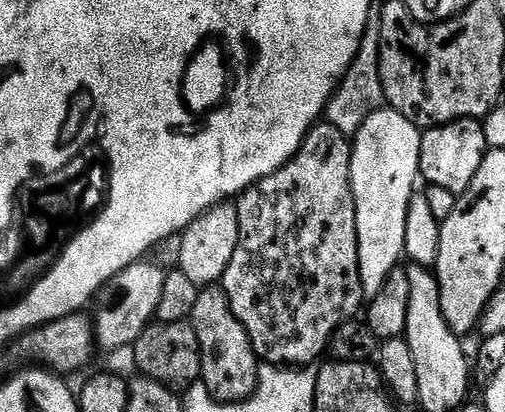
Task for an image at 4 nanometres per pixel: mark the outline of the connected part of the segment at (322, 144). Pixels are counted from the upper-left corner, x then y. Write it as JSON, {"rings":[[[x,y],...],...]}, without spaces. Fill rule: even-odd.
{"rings":[[[320,121],[303,139],[299,151],[277,173],[257,181],[238,196],[237,253],[225,269],[221,286],[241,321],[255,354],[267,365],[296,369],[322,360],[339,326],[354,320],[365,303],[357,249],[357,213],[351,188],[352,140],[332,123]]]}

